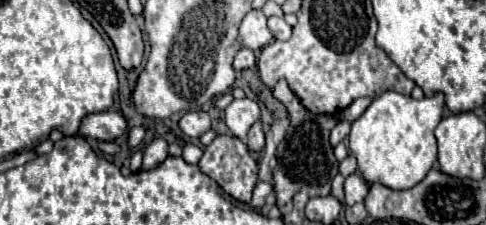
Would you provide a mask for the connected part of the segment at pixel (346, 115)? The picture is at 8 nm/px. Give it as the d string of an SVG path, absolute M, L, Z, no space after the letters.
M356 98L356 100L354 100L354 102L340 114L340 118L348 120L348 122L354 122L358 116L364 114L364 110L368 108L370 102L372 102L372 98Z

